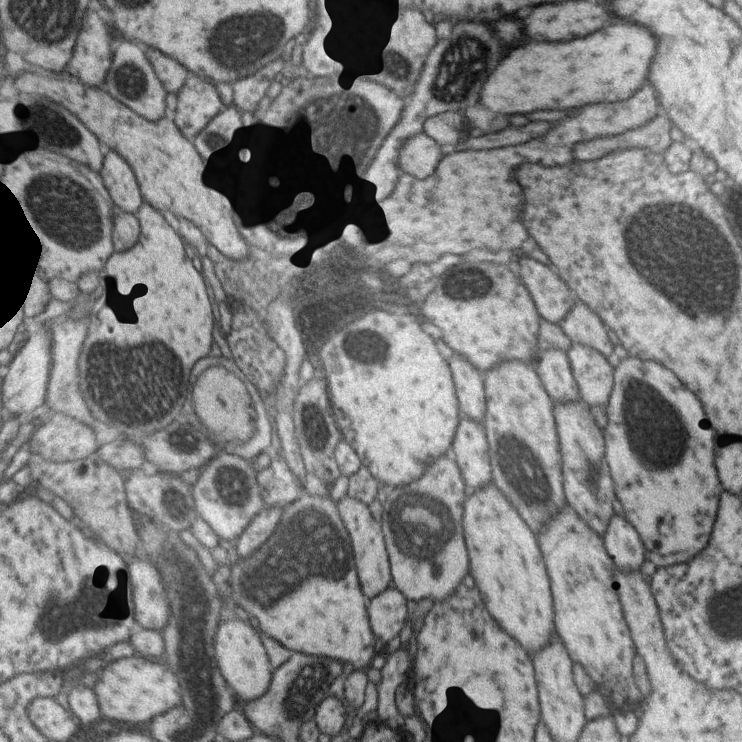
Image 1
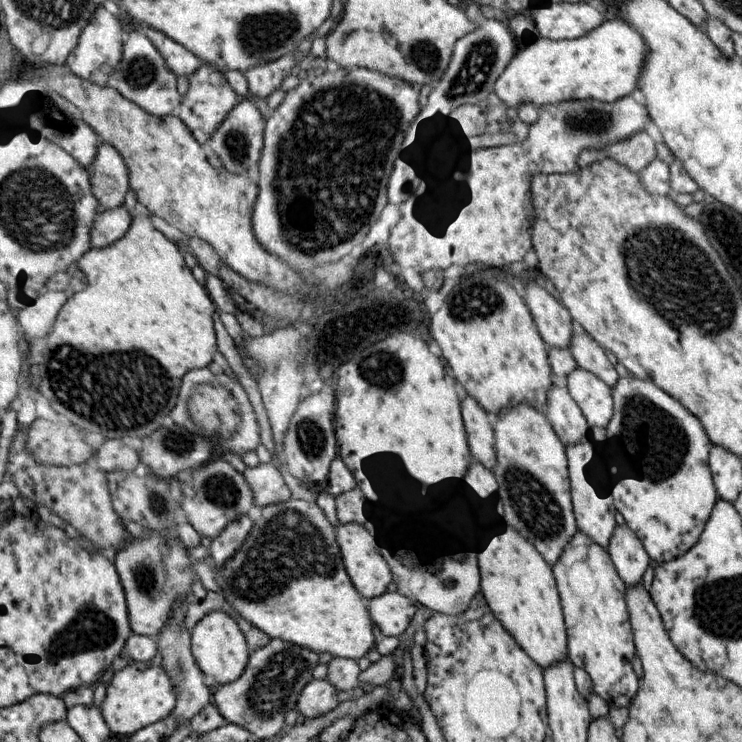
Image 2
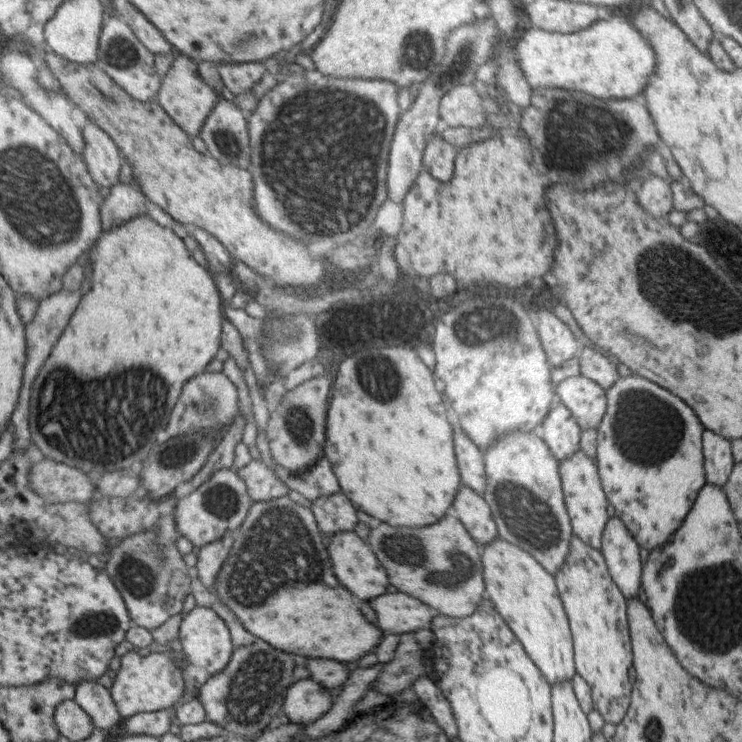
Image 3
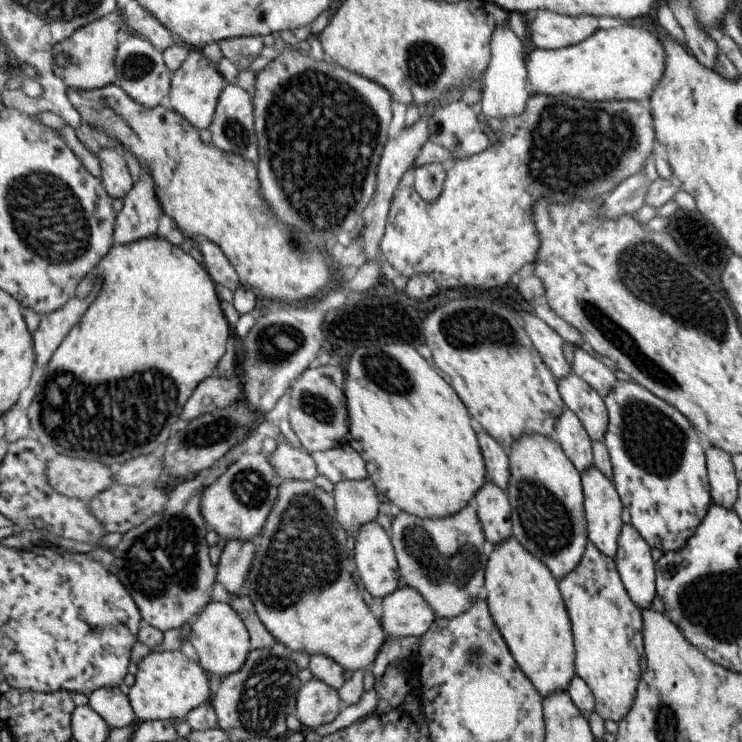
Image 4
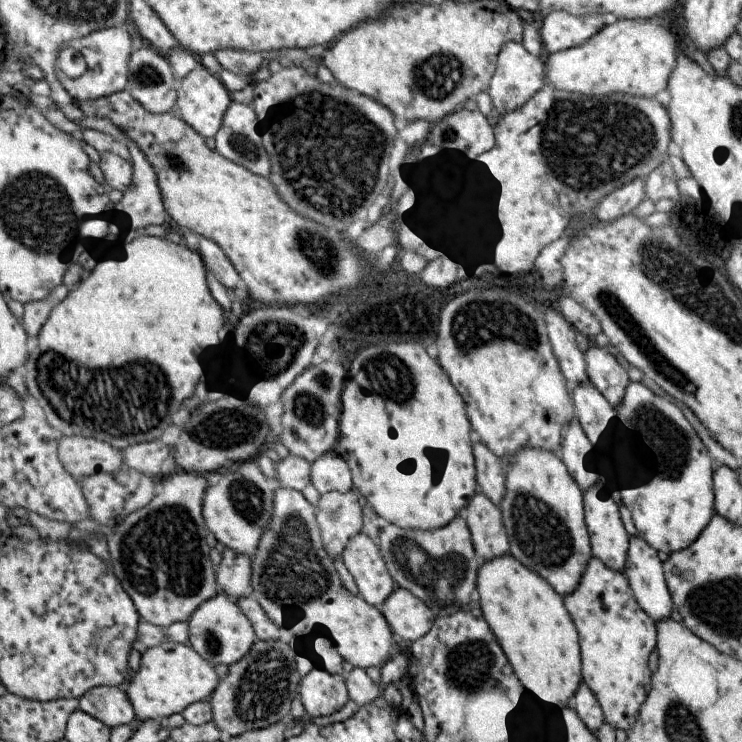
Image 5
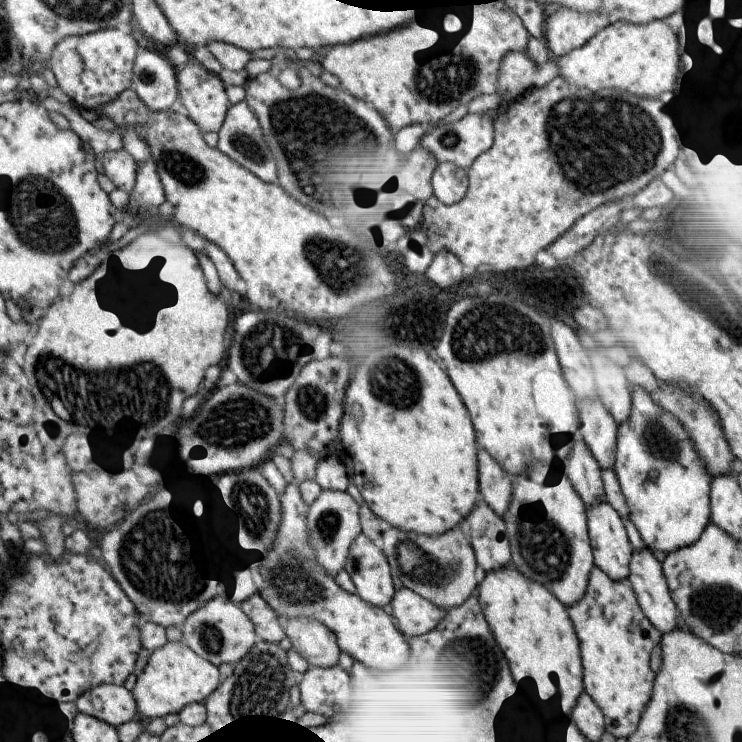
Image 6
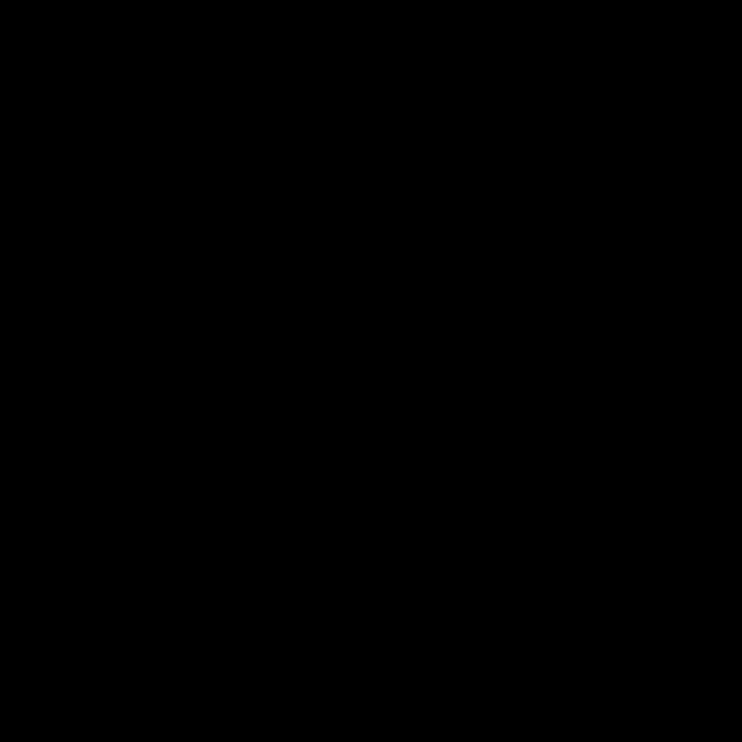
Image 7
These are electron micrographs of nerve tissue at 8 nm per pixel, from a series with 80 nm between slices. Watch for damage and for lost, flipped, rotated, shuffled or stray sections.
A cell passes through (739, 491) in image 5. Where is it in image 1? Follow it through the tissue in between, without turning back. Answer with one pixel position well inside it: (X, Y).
(731, 460)

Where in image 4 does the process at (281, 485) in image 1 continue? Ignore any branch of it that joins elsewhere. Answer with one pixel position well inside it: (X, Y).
(295, 465)

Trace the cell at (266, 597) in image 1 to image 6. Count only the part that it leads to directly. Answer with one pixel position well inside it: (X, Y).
(291, 578)

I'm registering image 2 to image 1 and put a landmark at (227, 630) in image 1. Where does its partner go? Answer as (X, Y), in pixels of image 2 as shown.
(207, 623)

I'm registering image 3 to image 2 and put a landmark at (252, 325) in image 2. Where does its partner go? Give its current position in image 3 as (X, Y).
(253, 307)

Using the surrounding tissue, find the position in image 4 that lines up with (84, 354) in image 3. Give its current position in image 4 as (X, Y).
(90, 358)

